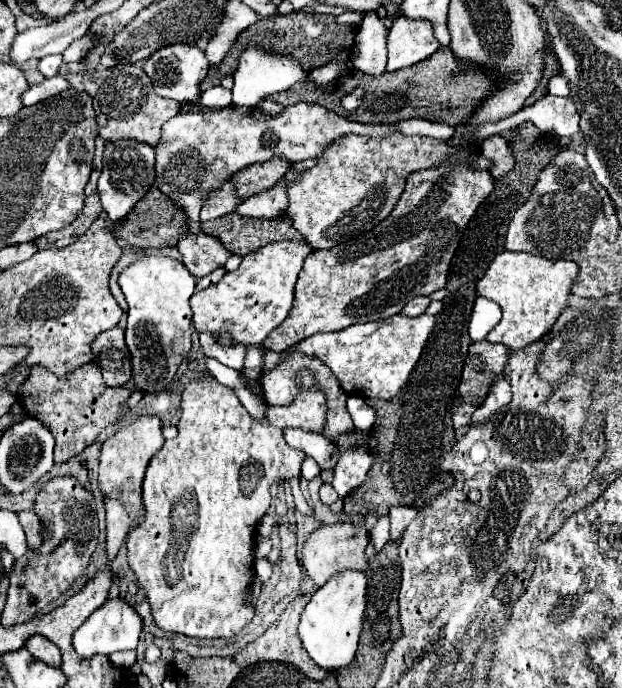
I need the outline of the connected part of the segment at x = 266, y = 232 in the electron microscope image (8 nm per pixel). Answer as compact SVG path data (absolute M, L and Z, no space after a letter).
M232 212L232 214L220 216L218 220L202 222L202 224L200 224L200 232L218 238L232 254L238 254L238 256L242 256L242 258L248 256L250 252L260 250L260 248L266 246L266 244L272 244L272 242L280 242L280 240L304 242L302 236L300 236L300 234L296 232L296 228L292 226L292 220L290 220L286 214L276 216L276 218L270 218L270 220L258 220L258 218L246 218L246 216L240 216L240 214Z

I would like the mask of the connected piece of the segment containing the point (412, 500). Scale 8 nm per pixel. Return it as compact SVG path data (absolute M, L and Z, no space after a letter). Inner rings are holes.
M524 122L518 126L514 140L510 140L510 146L516 154L516 164L512 172L508 172L502 180L496 180L496 188L480 204L464 232L466 238L460 240L446 284L450 296L444 298L444 310L436 316L436 328L422 352L422 358L410 374L408 384L398 396L390 400L366 400L366 404L378 414L374 432L378 436L378 450L382 452L382 456L370 468L366 482L356 492L344 498L346 514L386 514L382 512L382 506L380 510L376 510L378 504L374 502L390 502L388 506L398 504L418 508L418 504L422 502L422 492L430 488L430 484L418 482L430 480L430 476L438 476L440 460L446 456L446 452L450 452L452 444L456 442L456 430L452 426L450 408L456 396L456 388L460 384L460 374L464 368L468 346L472 342L468 336L468 318L476 300L474 288L476 282L482 278L482 270L486 270L490 260L494 260L496 252L504 248L504 236L508 230L506 222L510 222L512 212L528 200L530 190L538 180L538 174L546 168L546 144L554 144L554 136L548 138L532 122ZM416 414L420 414L418 422ZM400 452L404 452L404 456L400 456Z

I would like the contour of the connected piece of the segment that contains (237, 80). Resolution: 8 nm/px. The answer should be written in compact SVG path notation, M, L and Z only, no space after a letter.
M248 46L240 56L238 56L238 68L234 72L234 104L236 106L248 106L254 108L260 100L264 100L266 96L274 94L274 92L282 92L288 90L290 86L294 86L296 82L304 82L308 78L308 72L300 66L298 60L294 60L294 56L290 54L278 54L278 52L270 52L264 50L262 46Z

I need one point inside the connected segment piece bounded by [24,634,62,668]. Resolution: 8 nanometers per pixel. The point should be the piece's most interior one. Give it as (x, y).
(42, 649)

